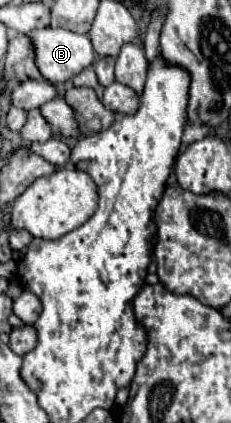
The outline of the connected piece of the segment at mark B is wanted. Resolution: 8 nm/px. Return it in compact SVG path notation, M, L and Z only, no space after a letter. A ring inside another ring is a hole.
M46 27L46 29L34 29L28 37L36 51L36 67L50 83L70 81L84 67L94 63L94 49L86 35L78 35L78 33L72 33L62 27Z

